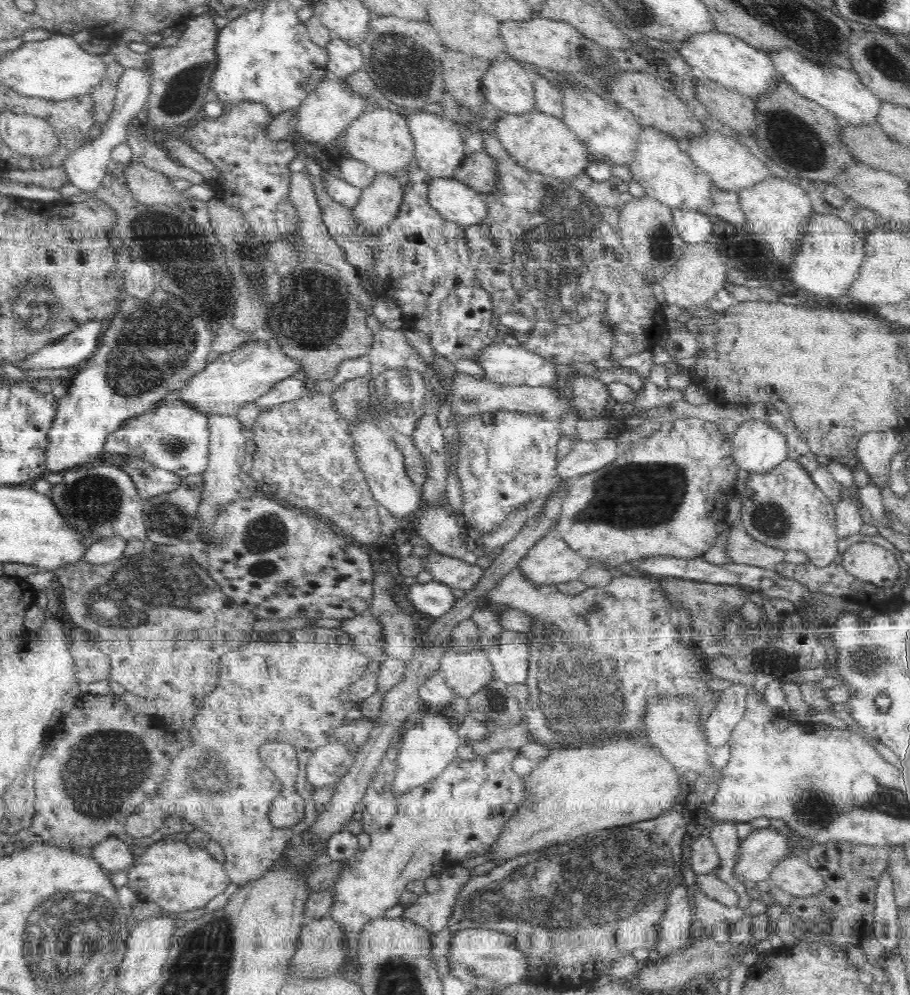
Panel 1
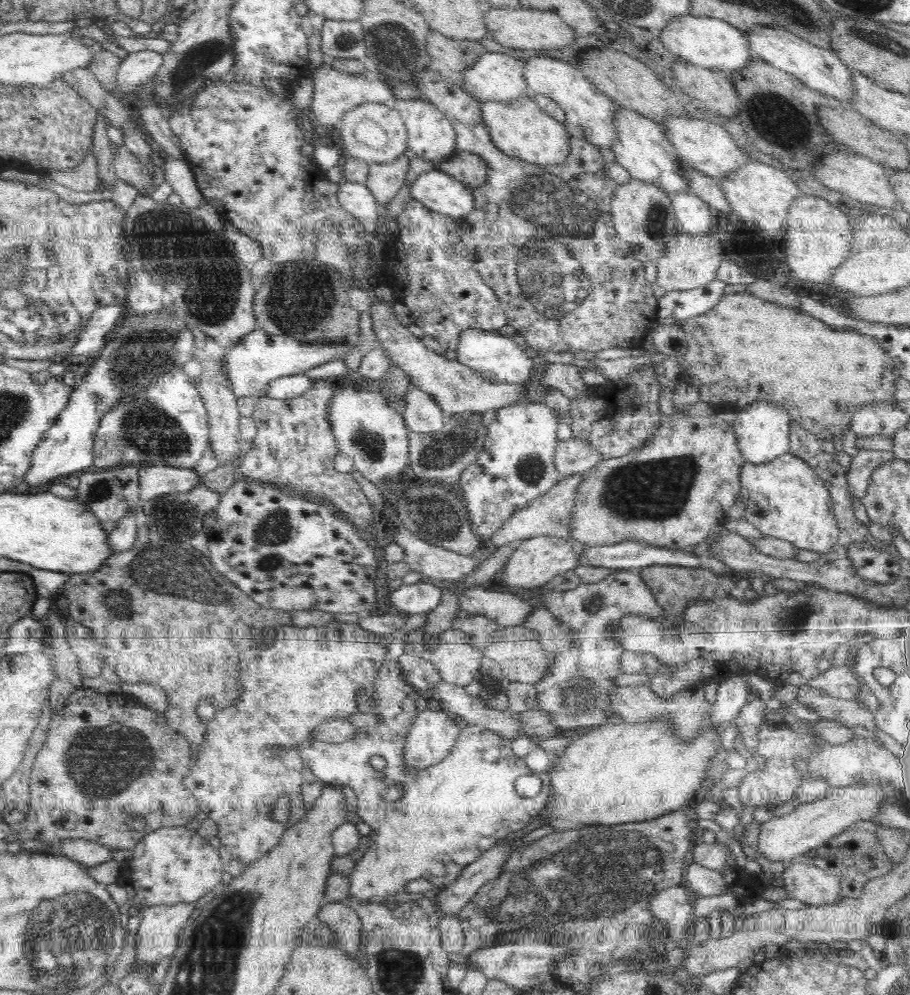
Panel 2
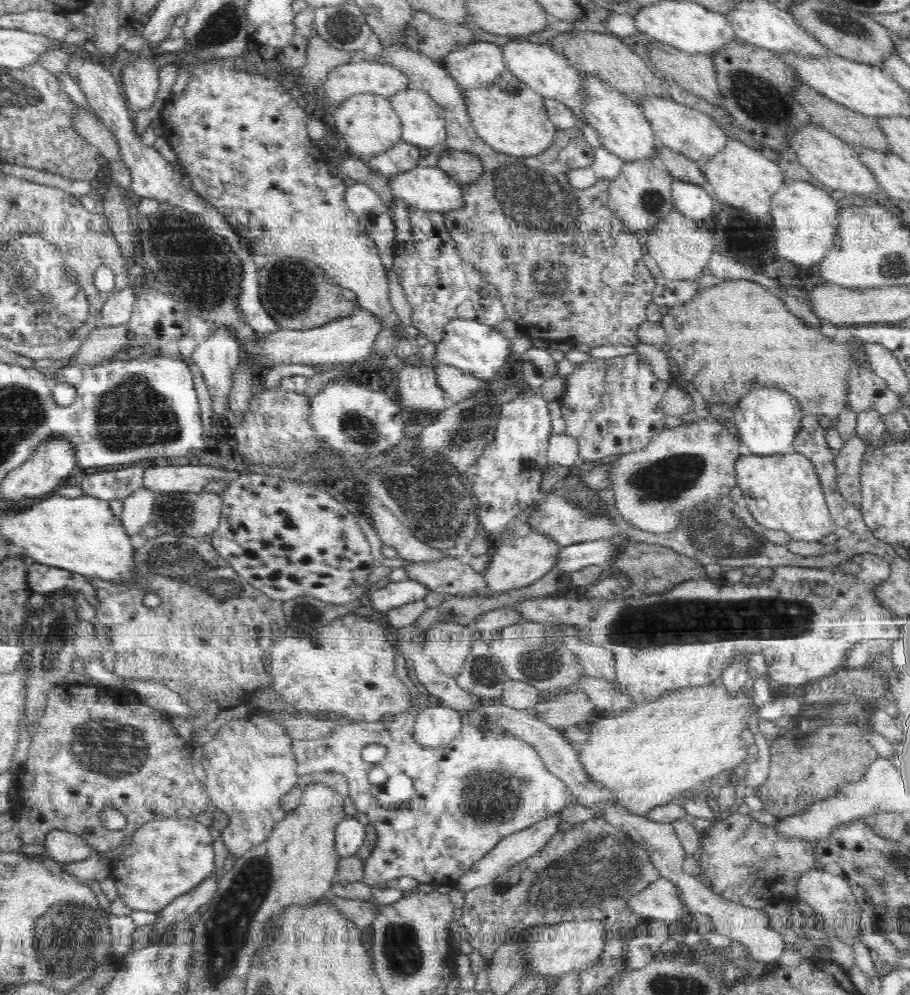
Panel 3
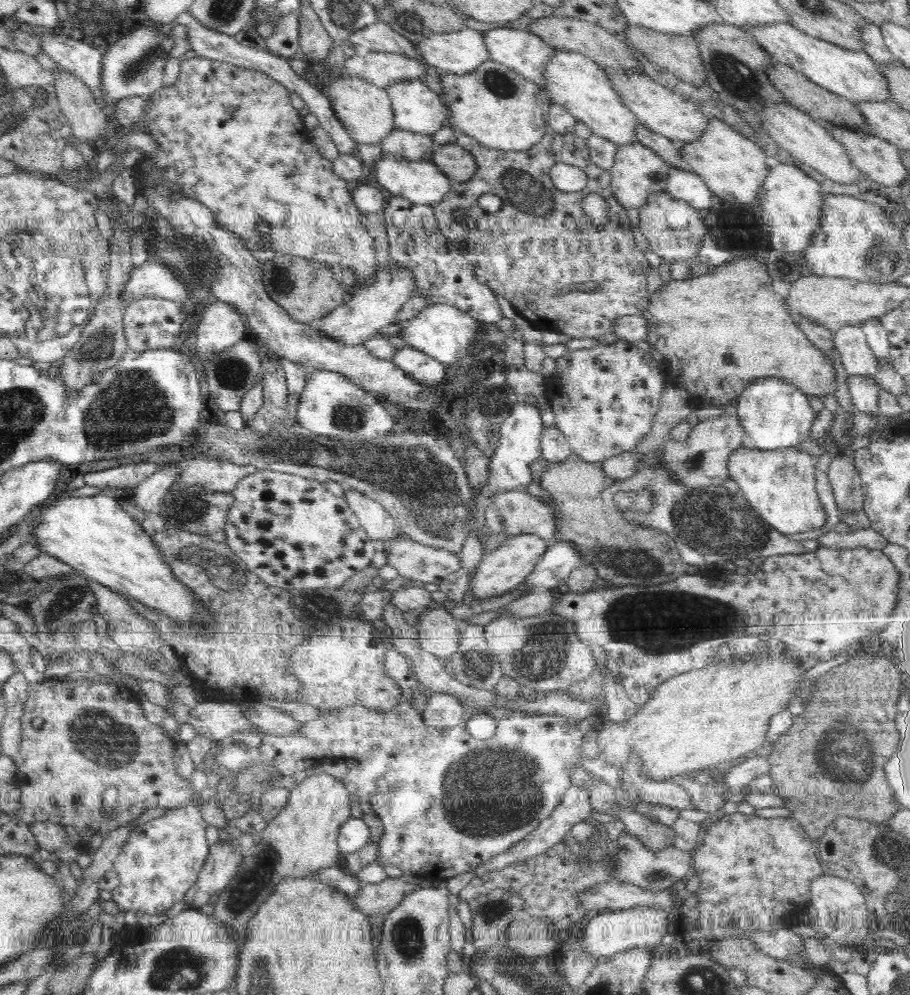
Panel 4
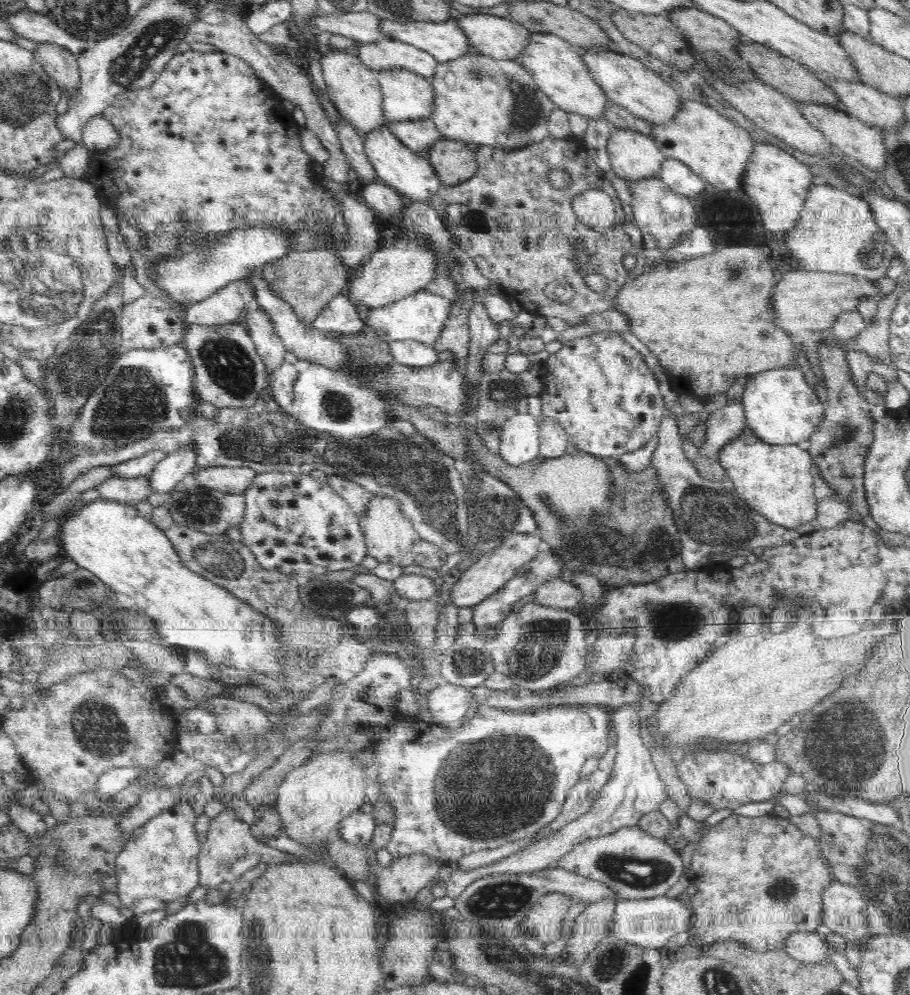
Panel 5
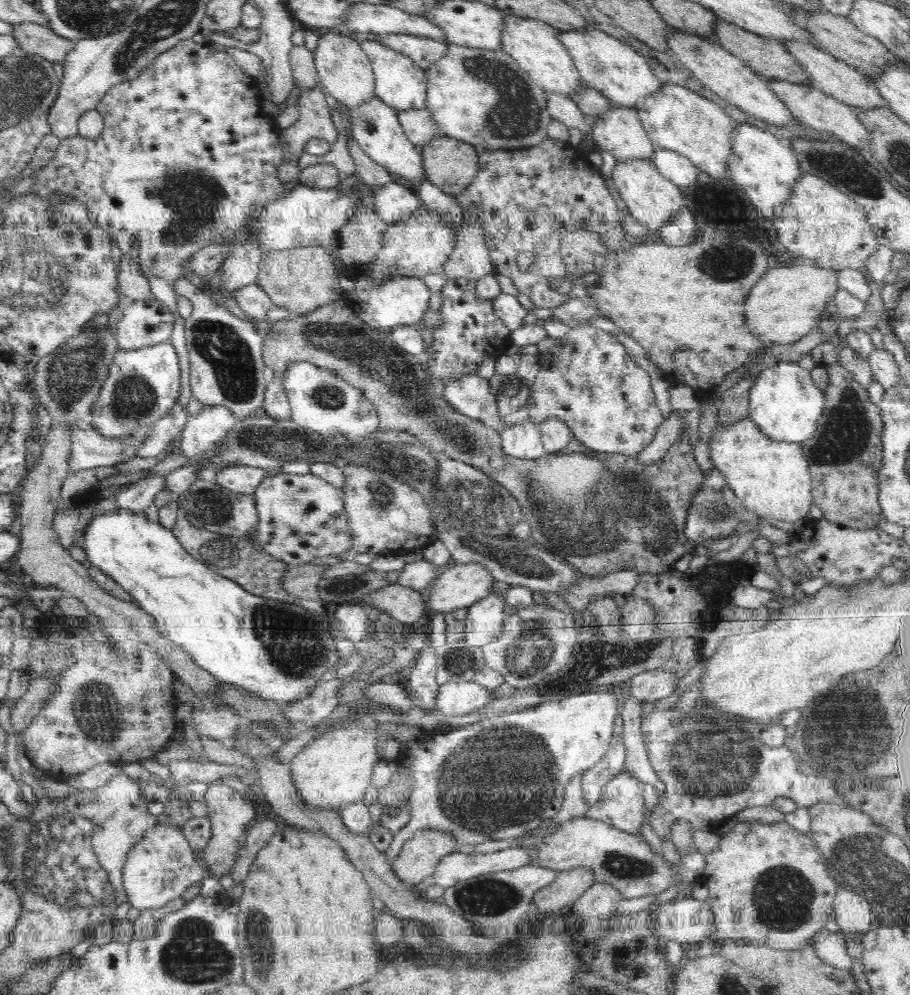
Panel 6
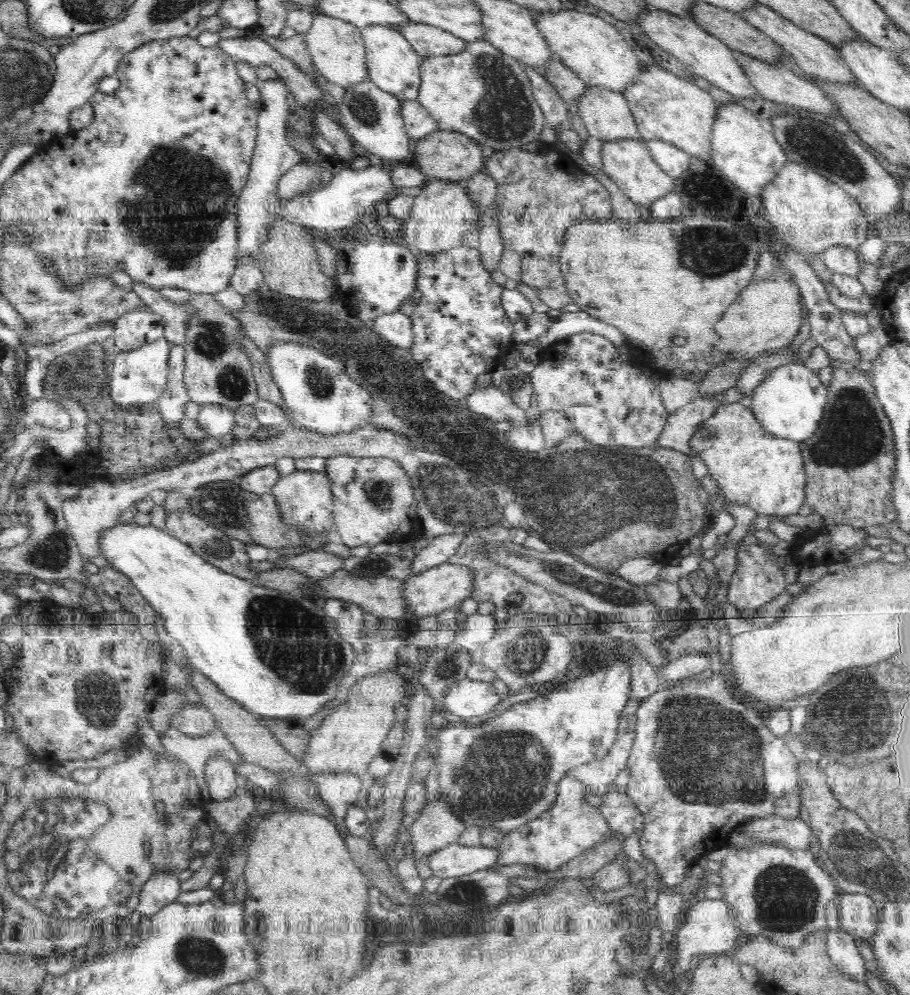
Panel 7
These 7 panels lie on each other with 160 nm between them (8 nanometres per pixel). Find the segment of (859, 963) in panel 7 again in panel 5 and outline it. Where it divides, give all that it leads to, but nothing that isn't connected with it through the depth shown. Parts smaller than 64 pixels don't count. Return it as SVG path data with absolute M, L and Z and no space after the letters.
M816 931L792 933L785 940L783 949L798 962L822 963L828 960L827 942Z

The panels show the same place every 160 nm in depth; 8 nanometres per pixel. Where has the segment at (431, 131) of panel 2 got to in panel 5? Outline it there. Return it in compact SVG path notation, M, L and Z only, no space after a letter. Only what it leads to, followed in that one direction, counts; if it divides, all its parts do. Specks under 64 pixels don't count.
M405 68L380 70L377 75L383 95L382 109L388 122L433 116L435 95L430 78Z

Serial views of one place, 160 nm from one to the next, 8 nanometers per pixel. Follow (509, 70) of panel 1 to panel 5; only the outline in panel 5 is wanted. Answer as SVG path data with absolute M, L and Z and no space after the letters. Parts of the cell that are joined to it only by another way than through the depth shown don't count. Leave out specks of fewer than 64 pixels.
M455 18L447 22L405 21L392 23L381 20L382 31L394 41L401 41L428 52L438 63L450 63L467 56L472 47Z

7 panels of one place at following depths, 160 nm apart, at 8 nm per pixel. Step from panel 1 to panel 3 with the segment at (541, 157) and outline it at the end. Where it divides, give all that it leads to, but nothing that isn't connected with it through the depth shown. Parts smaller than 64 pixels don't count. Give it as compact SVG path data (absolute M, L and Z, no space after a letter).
M510 70L500 75L501 78L492 87L463 90L476 135L493 150L506 155L528 158L543 154L552 146L557 132L548 118L544 97L530 89Z

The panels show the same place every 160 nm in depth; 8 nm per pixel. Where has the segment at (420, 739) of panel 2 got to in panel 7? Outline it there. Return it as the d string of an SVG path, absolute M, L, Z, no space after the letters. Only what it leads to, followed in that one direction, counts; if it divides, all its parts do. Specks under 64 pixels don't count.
M468 678L449 686L442 696L440 706L445 706L454 716L463 718L474 718L492 712L502 699L496 694L495 688L490 682L470 680Z

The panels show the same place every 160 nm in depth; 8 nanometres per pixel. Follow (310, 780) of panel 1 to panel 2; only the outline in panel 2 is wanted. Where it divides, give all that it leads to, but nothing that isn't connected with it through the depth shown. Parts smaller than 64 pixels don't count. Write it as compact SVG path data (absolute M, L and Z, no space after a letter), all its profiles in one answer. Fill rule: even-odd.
M394 659L383 662L373 685L375 689L371 698L371 712L376 720L374 724L357 728L357 734L352 740L340 744L330 744L314 738L304 740L297 747L304 766L310 768L321 779L321 783L326 786L345 785L354 789L357 797L355 812L362 822L371 826L371 844L349 875L349 896L366 904L392 902L403 891L407 882L417 878L425 878L437 886L449 885L456 880L467 864L474 862L508 833L516 832L526 824L530 824L549 805L552 793L547 774L539 774L542 791L536 796L523 798L516 793L516 778L530 774L531 770L522 758L514 754L510 740L478 725L468 724L460 731L454 748L442 762L428 766L420 772L405 768L403 759L405 740L416 715L414 710L398 710L398 708L414 708L416 704L414 691L417 690L401 678L399 664ZM372 755L381 756L386 760L387 764L383 771L372 768L370 765ZM378 776L383 778L384 783L377 782ZM399 783L404 789L404 794L397 801L383 802L379 794L384 792L386 784Z

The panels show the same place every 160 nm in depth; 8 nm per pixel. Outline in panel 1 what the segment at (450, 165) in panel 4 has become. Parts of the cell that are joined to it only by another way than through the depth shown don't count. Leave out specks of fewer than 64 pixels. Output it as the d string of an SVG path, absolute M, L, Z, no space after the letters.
M480 150L474 154L469 153L463 164L454 172L453 178L485 196L496 190L496 170L497 163L484 150Z

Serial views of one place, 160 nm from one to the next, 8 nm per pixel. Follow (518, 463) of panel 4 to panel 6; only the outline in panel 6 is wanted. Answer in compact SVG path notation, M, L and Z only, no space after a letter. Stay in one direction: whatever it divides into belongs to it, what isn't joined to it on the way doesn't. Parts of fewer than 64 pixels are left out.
M529 418L509 427L500 428L502 450L518 459L536 459L546 454L543 449L539 423Z

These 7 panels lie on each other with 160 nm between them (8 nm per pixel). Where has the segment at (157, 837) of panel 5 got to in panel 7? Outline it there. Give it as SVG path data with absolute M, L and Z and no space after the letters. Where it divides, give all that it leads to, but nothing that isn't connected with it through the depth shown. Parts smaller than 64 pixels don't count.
M156 871L142 885L137 897L136 908L141 915L151 917L166 904L176 901L182 888L176 871Z

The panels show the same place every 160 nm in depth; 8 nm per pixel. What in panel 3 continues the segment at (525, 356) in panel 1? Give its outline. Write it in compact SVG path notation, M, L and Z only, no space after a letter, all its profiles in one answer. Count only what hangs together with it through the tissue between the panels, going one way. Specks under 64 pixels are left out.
M452 318L442 330L442 342L434 343L437 346L434 358L438 363L460 368L487 382L500 377L500 372L506 368L512 354L508 337L500 334L493 327L463 318Z

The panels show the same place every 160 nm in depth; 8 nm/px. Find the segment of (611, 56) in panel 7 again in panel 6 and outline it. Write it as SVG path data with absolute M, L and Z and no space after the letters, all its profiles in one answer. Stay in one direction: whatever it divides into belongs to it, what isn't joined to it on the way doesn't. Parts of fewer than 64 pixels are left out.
M587 26L582 31L560 31L557 32L557 38L572 58L583 82L608 97L613 106L636 109L636 104L642 98L656 95L664 86L654 75L641 52L635 52L631 46L620 43L620 40L600 29Z

